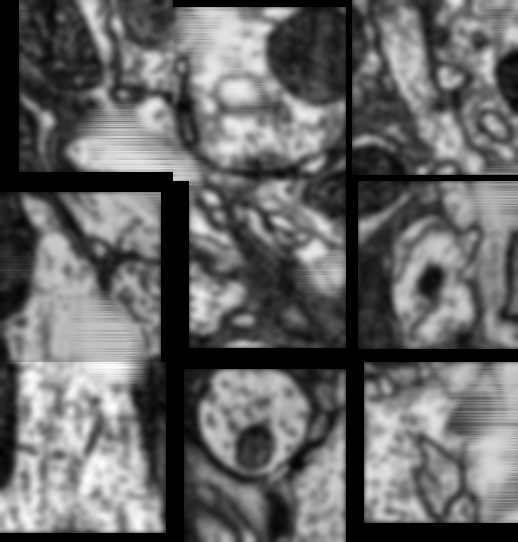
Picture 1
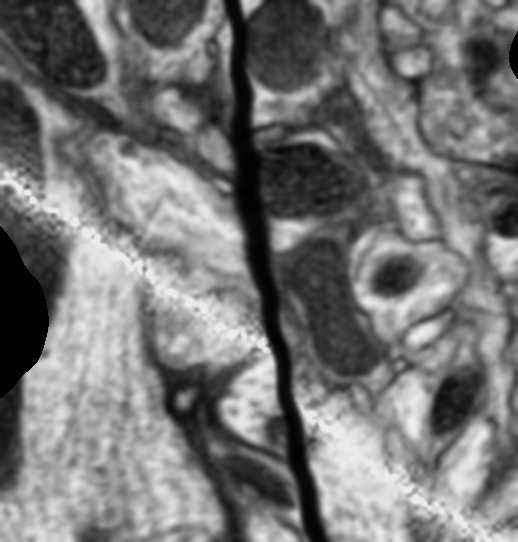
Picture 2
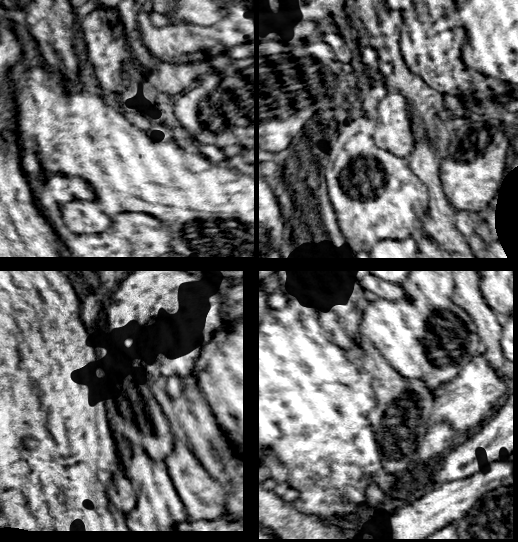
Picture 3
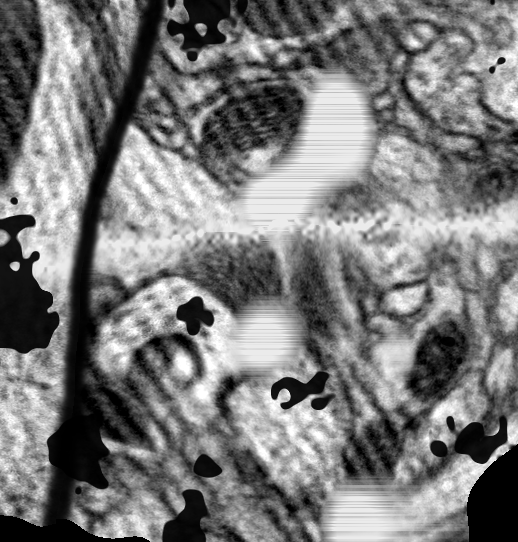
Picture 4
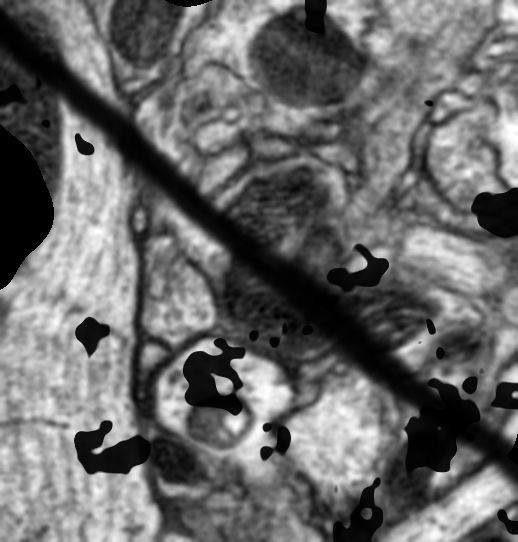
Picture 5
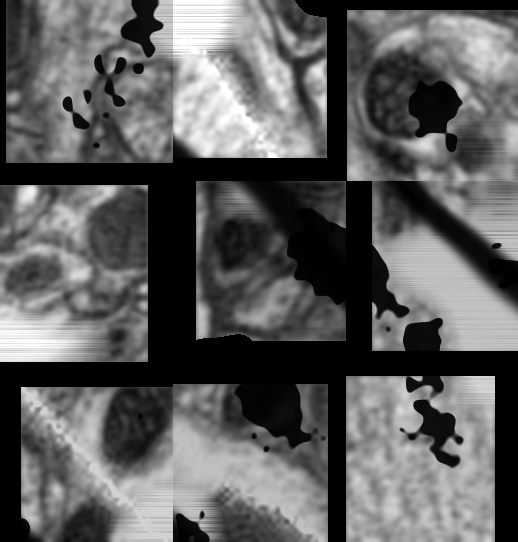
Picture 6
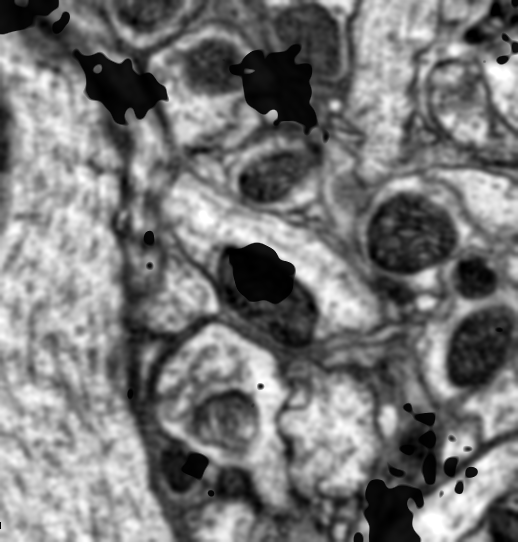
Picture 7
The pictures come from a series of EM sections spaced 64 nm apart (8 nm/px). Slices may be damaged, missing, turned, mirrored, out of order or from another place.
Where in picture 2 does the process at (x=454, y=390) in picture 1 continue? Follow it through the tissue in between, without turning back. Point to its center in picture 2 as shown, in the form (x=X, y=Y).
(x=432, y=358)

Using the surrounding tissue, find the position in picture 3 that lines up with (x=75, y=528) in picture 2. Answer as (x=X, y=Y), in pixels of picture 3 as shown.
(x=15, y=432)

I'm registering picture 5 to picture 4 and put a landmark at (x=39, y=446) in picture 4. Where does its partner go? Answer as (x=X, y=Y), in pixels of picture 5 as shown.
(x=54, y=485)

